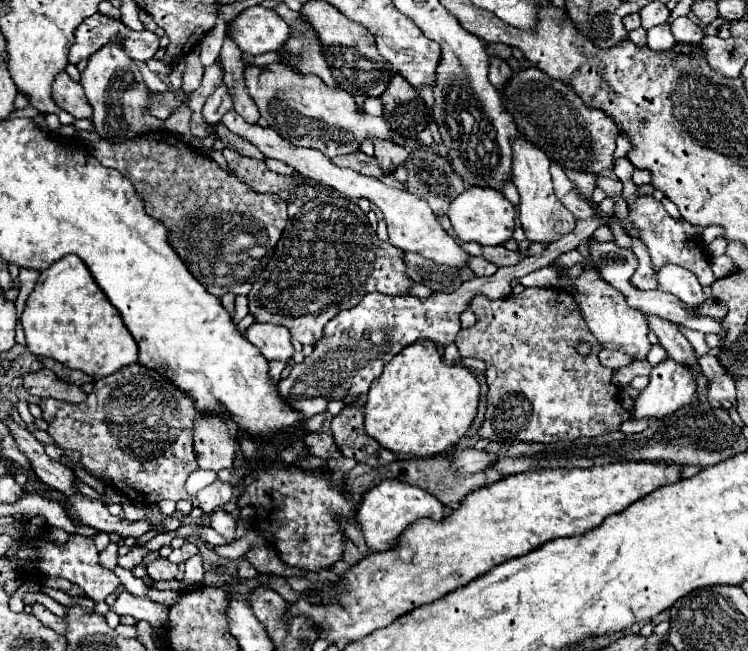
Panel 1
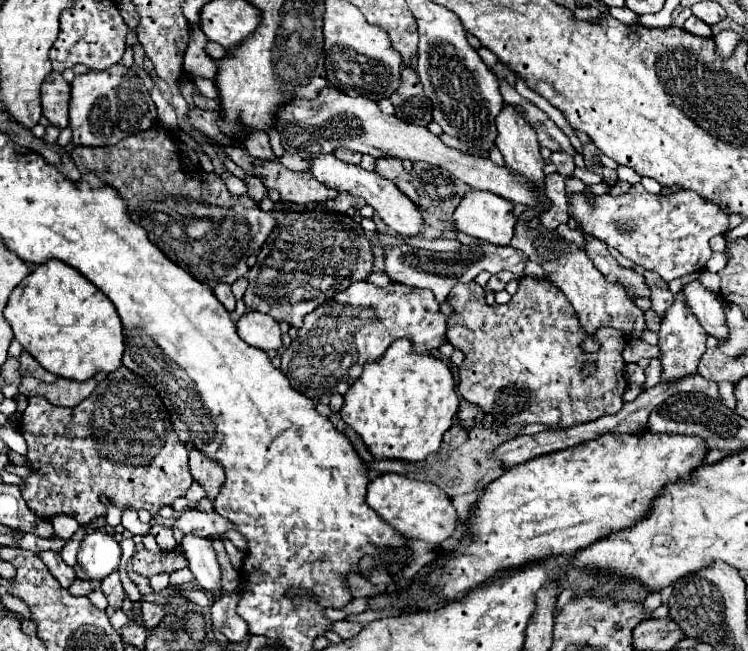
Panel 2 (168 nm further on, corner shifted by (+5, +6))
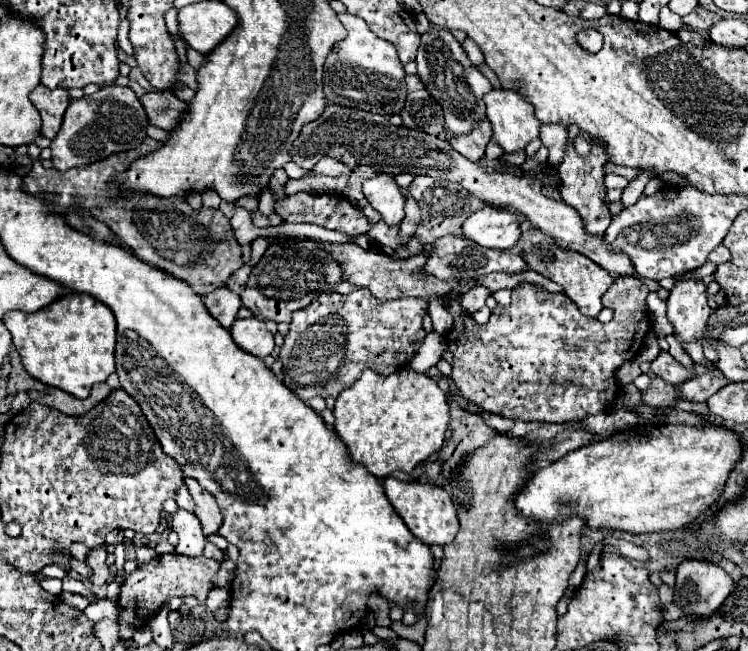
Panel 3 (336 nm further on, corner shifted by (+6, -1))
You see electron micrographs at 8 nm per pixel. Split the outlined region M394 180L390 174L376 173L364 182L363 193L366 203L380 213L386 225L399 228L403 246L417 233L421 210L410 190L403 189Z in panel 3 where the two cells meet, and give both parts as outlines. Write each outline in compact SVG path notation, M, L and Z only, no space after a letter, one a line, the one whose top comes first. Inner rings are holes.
M376 173L363 184L366 203L377 210L381 220L390 228L399 228L405 217L405 197L400 187L390 174Z
M403 189L405 197L405 217L402 224L399 226L399 234L401 237L400 245L406 245L409 240L415 236L421 221L421 210L418 202L411 196L410 190Z

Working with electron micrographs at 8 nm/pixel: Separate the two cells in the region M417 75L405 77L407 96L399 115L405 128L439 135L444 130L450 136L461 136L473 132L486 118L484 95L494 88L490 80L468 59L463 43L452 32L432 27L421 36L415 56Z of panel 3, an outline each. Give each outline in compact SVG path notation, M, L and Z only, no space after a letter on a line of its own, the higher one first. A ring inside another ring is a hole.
M432 27L421 36L420 45L415 56L417 75L432 99L442 107L445 131L450 136L461 136L473 132L486 118L484 95L494 88L490 80L468 59L463 43L452 32L439 27Z
M418 75L405 77L407 96L399 115L405 128L439 135L445 130L442 107L432 99Z

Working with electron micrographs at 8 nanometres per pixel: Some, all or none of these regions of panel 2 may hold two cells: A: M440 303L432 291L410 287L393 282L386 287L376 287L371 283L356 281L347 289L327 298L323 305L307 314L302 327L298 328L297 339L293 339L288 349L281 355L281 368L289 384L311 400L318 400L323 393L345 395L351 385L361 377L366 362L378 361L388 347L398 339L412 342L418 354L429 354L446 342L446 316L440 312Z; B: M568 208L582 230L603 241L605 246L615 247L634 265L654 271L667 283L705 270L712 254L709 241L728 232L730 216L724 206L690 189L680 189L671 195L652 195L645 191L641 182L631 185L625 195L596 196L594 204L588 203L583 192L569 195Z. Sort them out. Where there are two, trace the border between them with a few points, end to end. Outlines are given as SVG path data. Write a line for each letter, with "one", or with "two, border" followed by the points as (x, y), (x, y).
A: one
B: one

